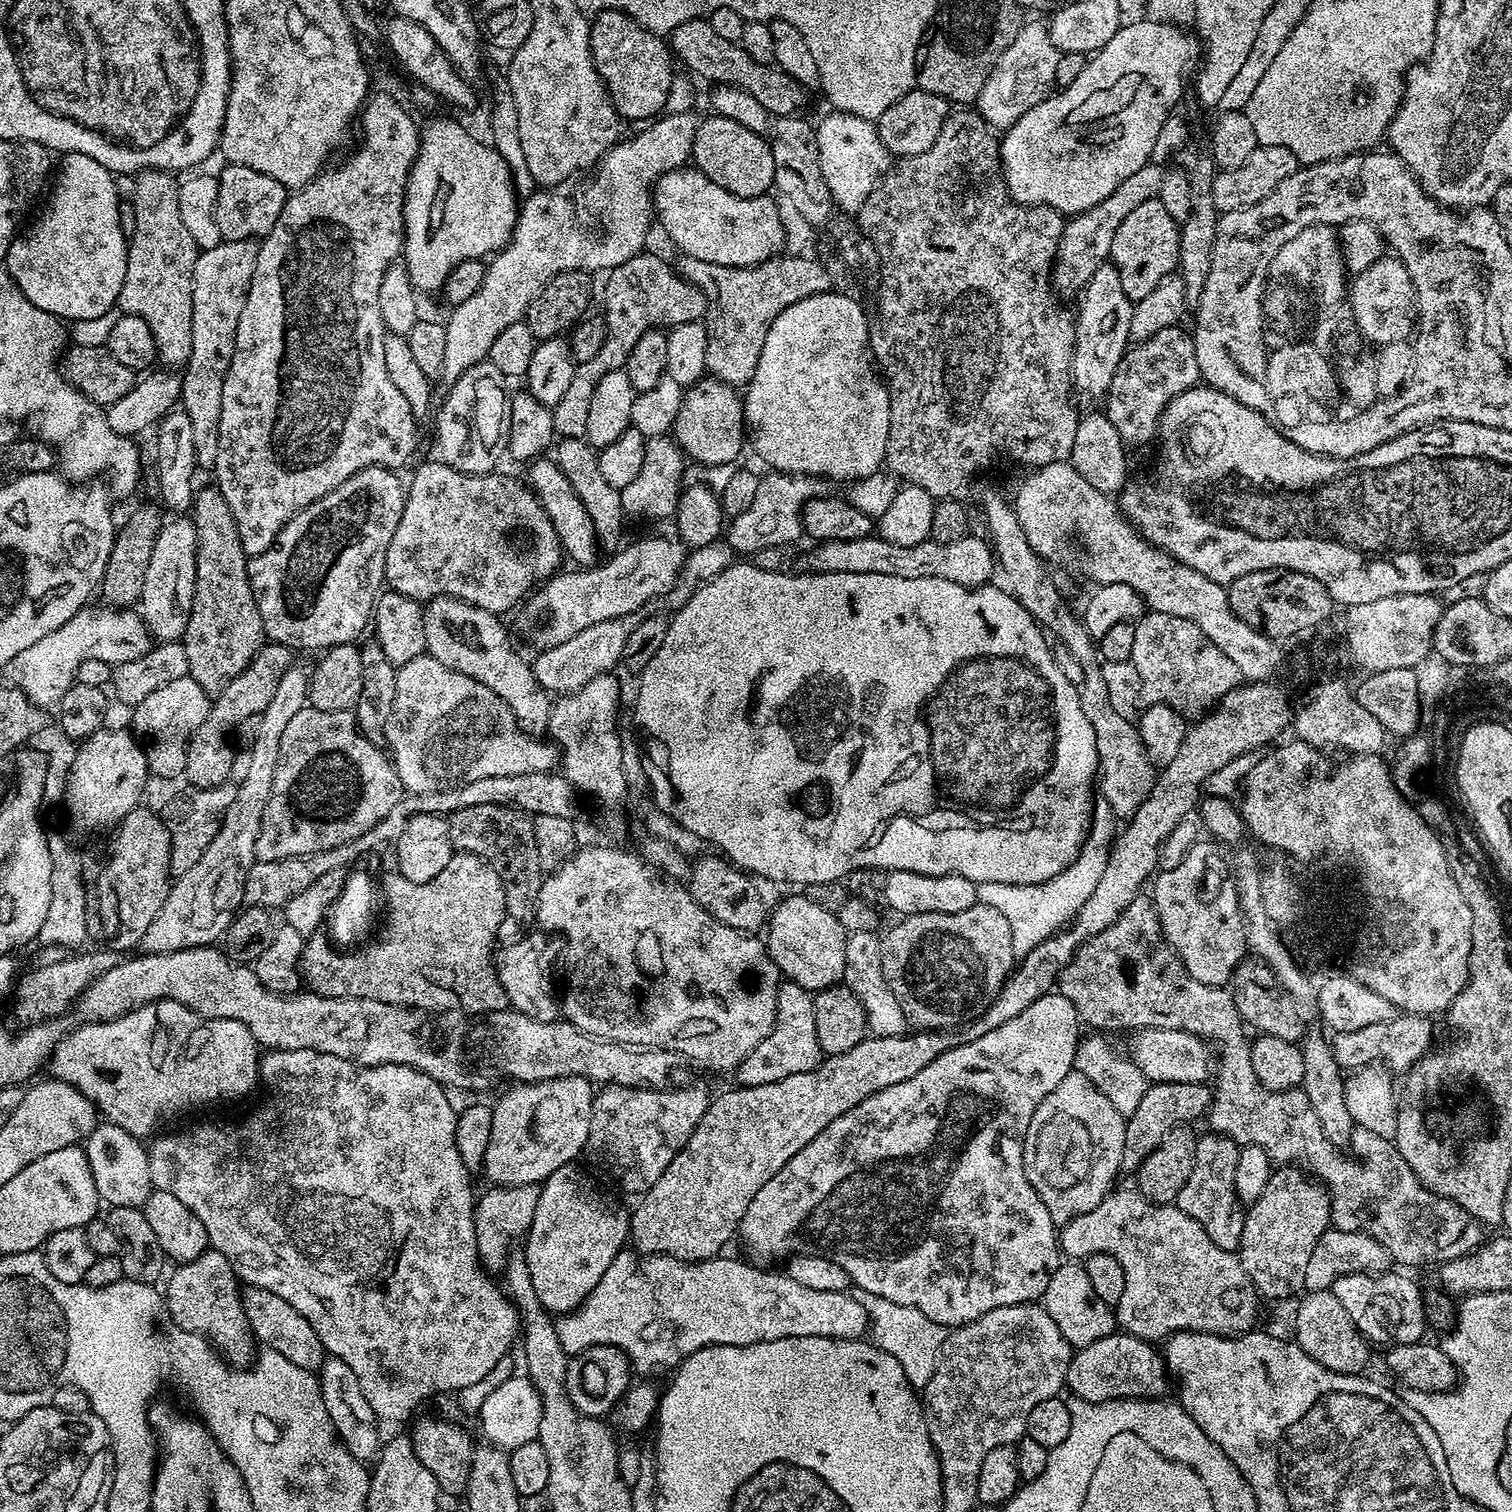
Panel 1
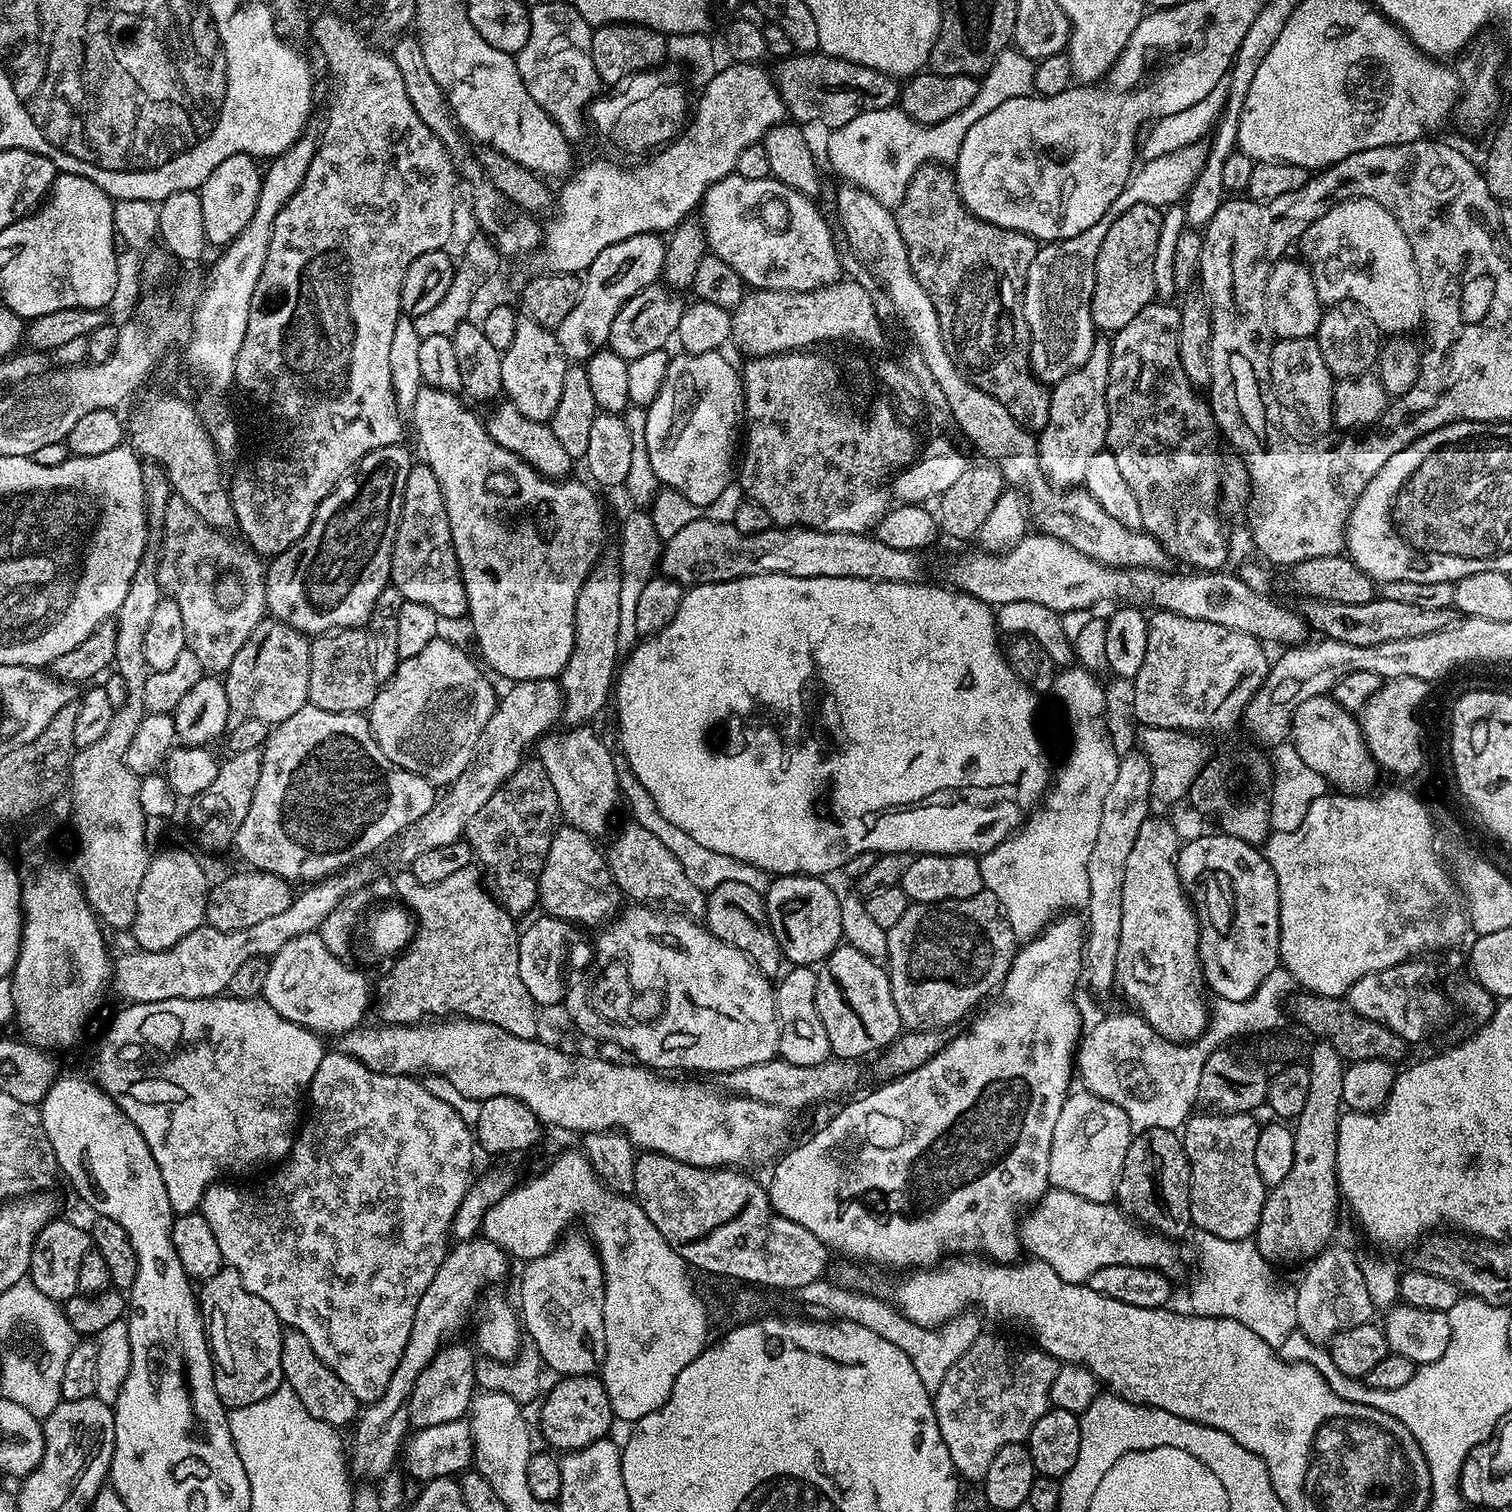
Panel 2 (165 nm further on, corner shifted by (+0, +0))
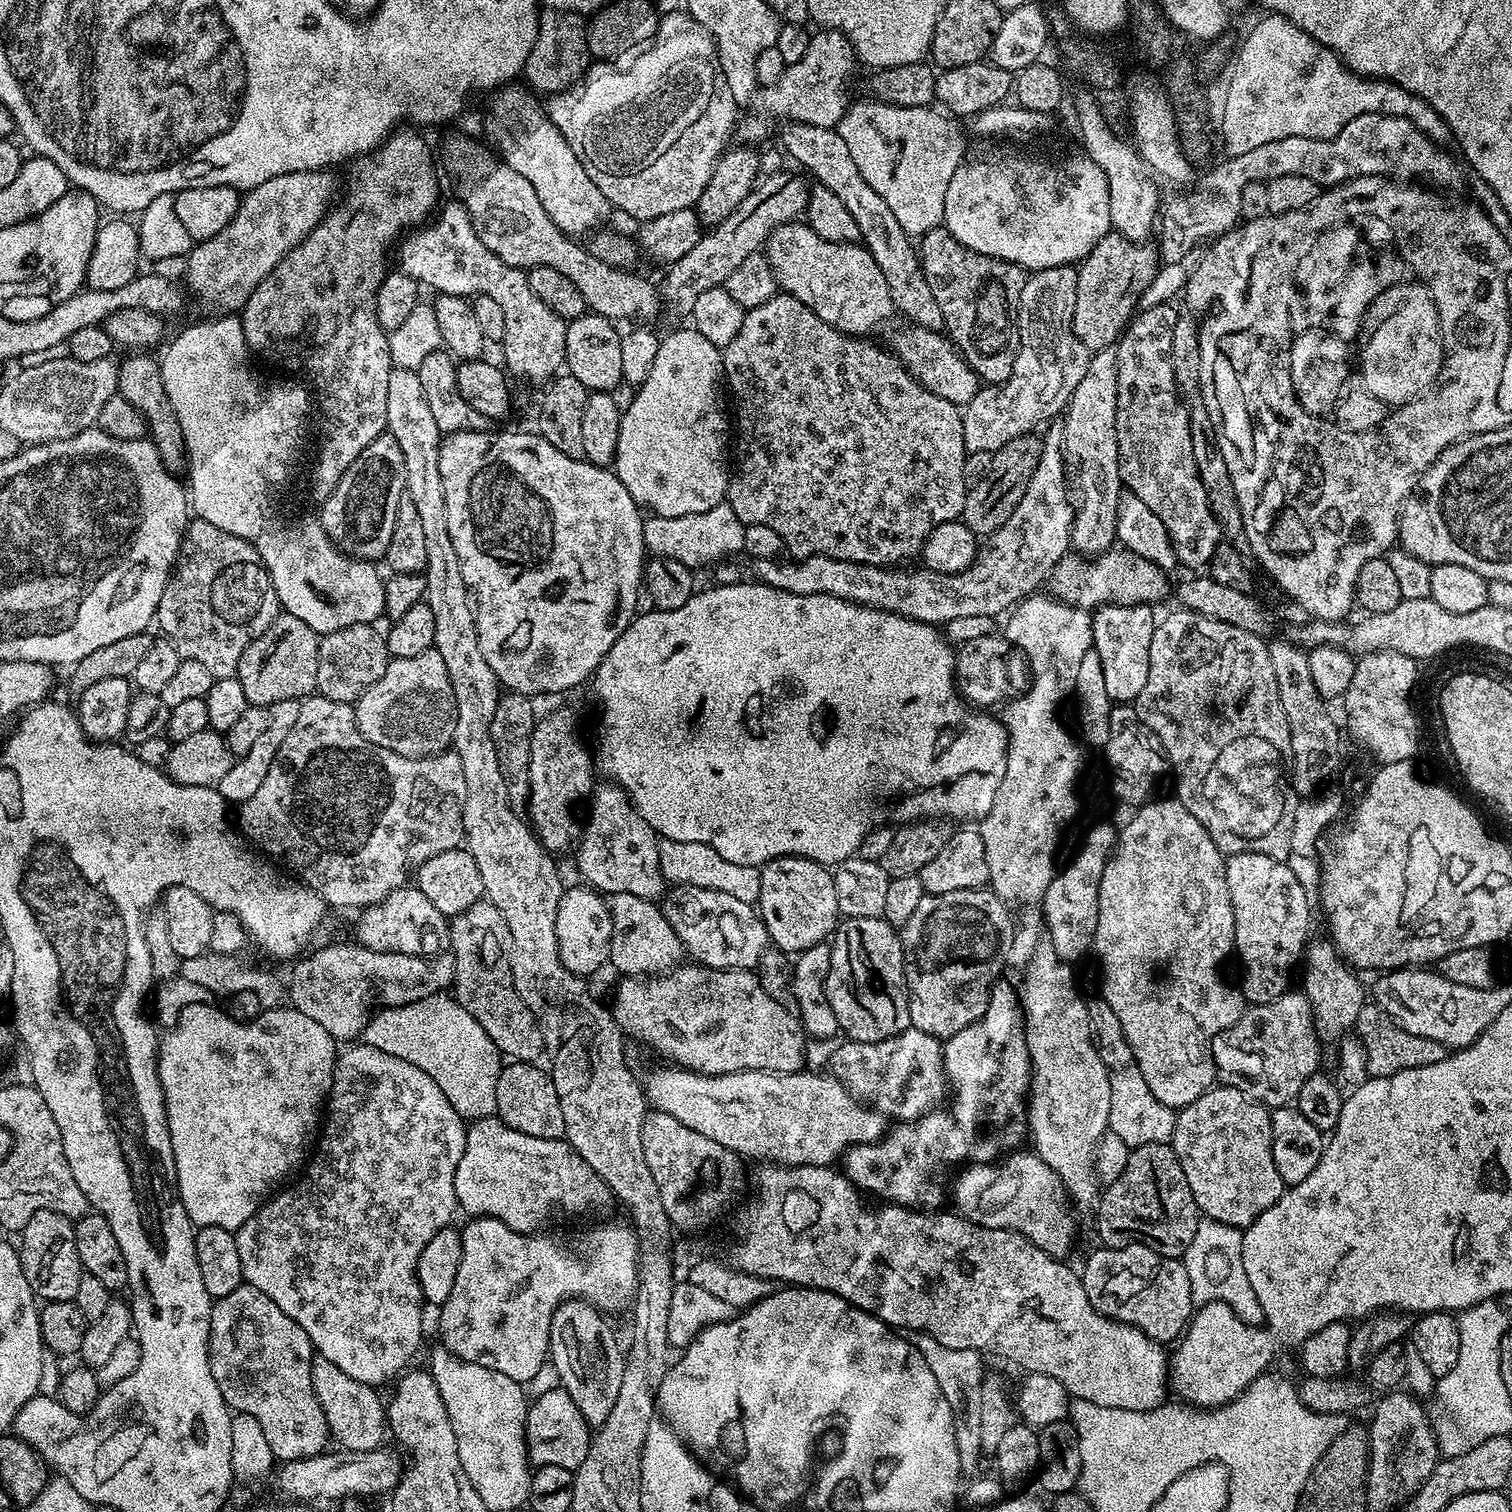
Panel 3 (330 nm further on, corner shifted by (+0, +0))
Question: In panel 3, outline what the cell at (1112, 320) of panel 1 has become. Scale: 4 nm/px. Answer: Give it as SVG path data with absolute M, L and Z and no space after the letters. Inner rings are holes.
M1060 426L1047 429L1048 436L1043 437L1042 454L1038 458L1038 466L1034 466L1034 474L1030 474L1030 486L1026 486L1026 494L1022 494L1022 502L1006 518L1006 522L987 537L988 544L979 549L975 562L958 574L942 574L931 572L928 568L917 566L885 566L883 564L859 564L846 562L838 558L811 556L805 560L792 558L780 560L757 560L754 567L763 583L772 588L781 588L794 594L830 594L843 600L852 600L856 604L864 604L868 608L881 608L911 620L921 620L924 624L945 626L954 618L973 617L974 615L990 615L999 617L999 612L1007 613L1021 600L1033 595L1036 588L1051 575L1056 563L1069 555L1072 543L1072 521L1074 519L1074 500L1068 496L1068 476L1064 473L1066 457L1064 455L1064 430Z

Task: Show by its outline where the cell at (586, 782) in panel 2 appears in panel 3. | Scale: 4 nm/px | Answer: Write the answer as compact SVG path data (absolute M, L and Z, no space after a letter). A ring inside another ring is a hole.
M615 782L607 783L597 783L593 787L588 821L585 824L583 821L582 831L574 848L576 868L584 879L581 881L601 894L621 892L634 894L643 900L659 901L665 895L663 892L666 887L658 862L660 840L646 818L642 818L640 811L632 805L628 793Z

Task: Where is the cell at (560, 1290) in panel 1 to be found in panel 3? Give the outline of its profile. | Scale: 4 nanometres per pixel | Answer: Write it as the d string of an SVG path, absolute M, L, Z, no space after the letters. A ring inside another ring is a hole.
M572 1297L556 1308L551 1320L549 1359L558 1370L560 1385L582 1411L589 1427L599 1428L614 1407L622 1383L624 1354L603 1313L596 1305Z

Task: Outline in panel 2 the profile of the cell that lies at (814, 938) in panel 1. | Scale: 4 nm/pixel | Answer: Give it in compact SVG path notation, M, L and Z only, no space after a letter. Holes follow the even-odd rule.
M778 876L768 885L764 910L789 965L819 965L842 943L841 897L828 882L819 876Z

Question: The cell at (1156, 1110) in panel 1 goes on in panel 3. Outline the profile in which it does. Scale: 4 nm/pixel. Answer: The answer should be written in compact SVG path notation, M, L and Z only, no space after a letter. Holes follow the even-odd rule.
M1289 990L1270 1002L1245 1007L1242 1018L1212 1039L1212 1057L1216 1063L1216 1078L1223 1087L1242 1090L1251 1100L1257 1100L1269 1110L1291 1105L1298 1090L1302 1090L1306 1078L1310 1078L1321 1067L1322 1045L1316 1037L1312 1003L1303 991Z

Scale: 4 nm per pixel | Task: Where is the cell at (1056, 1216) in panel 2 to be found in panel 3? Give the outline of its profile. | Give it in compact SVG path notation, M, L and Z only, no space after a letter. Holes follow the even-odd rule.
M1016 1150L1005 1155L989 1176L987 1163L974 1162L963 1167L966 1169L954 1182L957 1211L972 1224L1021 1232L1036 1246L1046 1250L1046 1254L1067 1257L1076 1240L1076 1220L1072 1217L1070 1197L1058 1174L1054 1174L1054 1170L1050 1170L1050 1166L1046 1166L1035 1151L1024 1151Z

